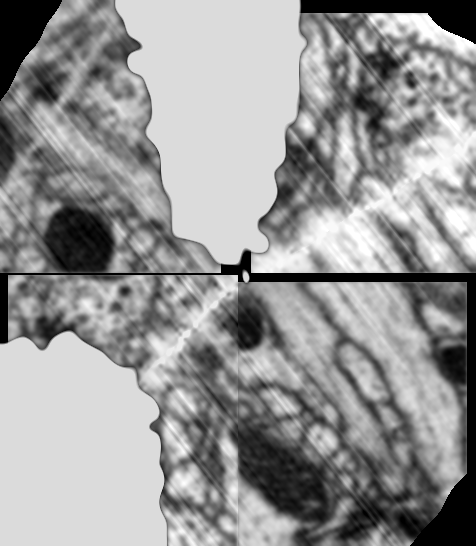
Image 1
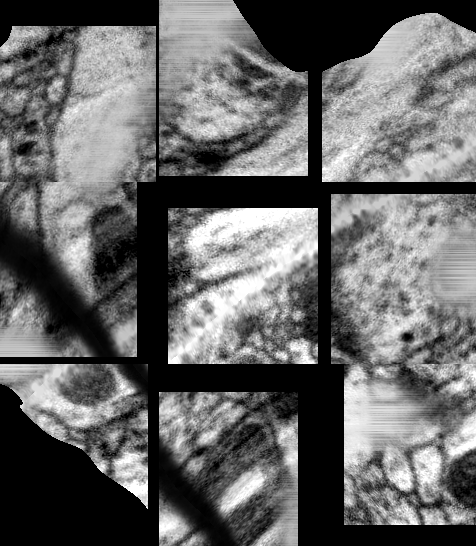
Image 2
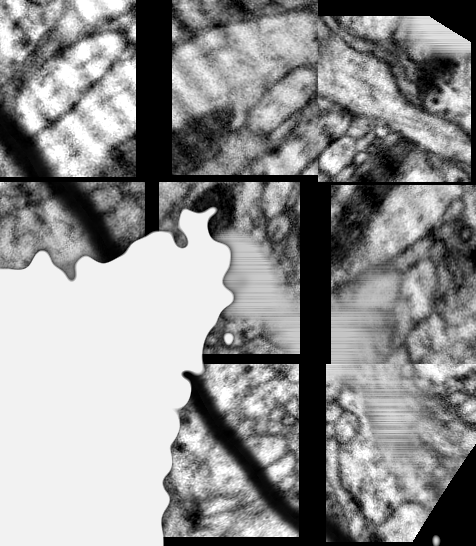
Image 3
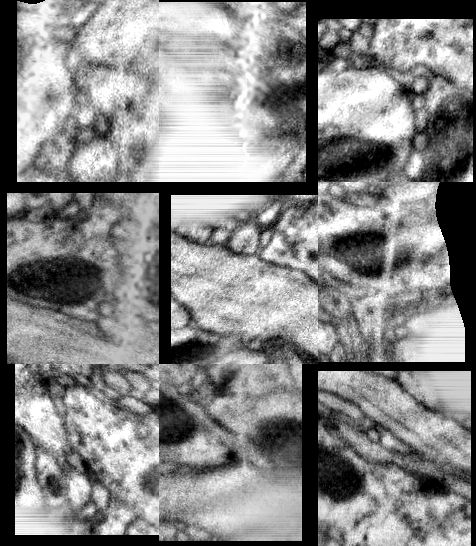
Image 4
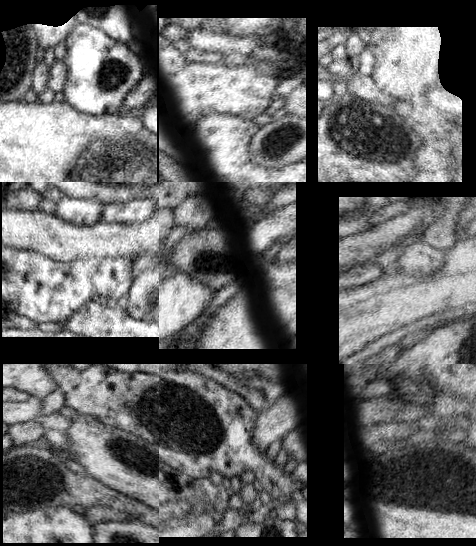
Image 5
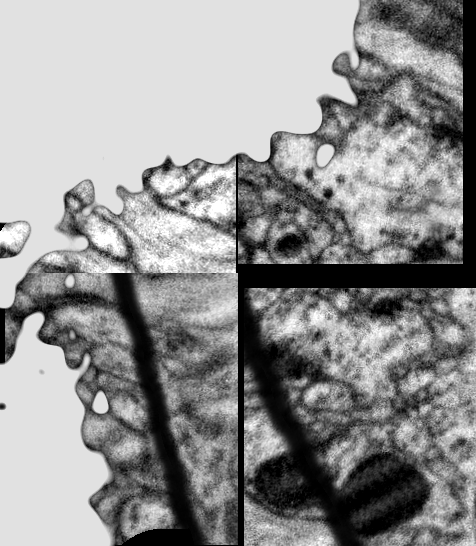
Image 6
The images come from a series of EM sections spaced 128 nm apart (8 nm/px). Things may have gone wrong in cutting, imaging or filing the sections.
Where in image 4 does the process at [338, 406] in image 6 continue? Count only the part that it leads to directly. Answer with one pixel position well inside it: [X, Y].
[57, 266]

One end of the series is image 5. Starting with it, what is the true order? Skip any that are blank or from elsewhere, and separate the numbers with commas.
5, 2, 3, 1, 6, 4

